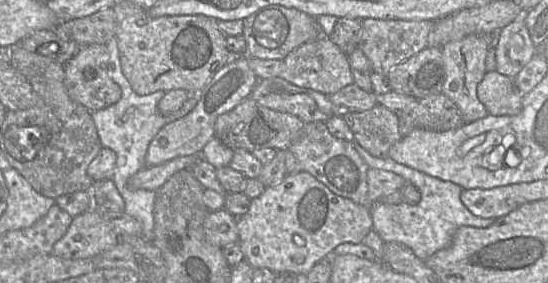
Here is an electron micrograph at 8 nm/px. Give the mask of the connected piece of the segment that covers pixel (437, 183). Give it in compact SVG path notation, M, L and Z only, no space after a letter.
M355 139L351 143L369 168L394 172L402 176L407 181L407 184L416 186L421 193L421 199L415 205L410 205L405 201L399 204L373 203L370 208L373 221L372 229L379 234L384 243L395 242L402 244L410 248L417 257L425 261L437 251L447 247L459 227L486 228L491 226L496 220L481 218L472 214L461 202L460 194L463 189L458 184L441 180L400 164L389 156L384 158L374 157L363 149Z

